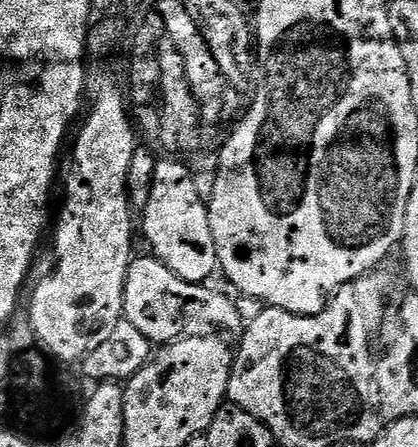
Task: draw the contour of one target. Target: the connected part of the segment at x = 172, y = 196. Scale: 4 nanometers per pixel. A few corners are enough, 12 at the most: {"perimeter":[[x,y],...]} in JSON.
{"perimeter":[[159,158],[140,231],[176,277],[219,270],[207,200]]}

